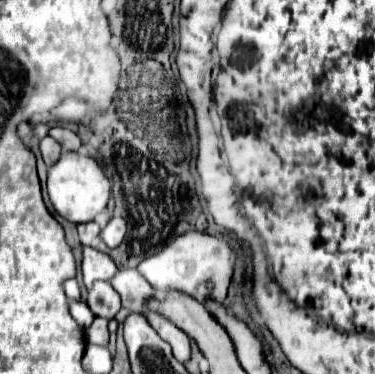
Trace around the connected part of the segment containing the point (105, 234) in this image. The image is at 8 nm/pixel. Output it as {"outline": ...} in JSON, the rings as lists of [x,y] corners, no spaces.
{"outline":[[[116,216],[116,218],[112,218],[112,220],[104,226],[104,230],[100,232],[100,238],[104,240],[104,244],[106,244],[108,248],[116,248],[116,246],[122,242],[124,234],[126,234],[126,220]]]}

